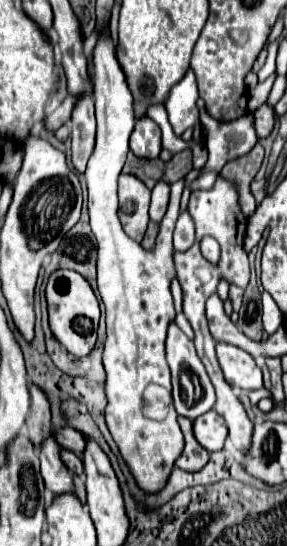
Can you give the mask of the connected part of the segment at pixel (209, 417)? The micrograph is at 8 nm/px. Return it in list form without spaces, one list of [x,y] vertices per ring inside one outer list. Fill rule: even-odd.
[[[211,410],[193,420],[193,434],[205,450],[215,452],[215,450],[223,448],[223,442],[227,438],[227,426],[225,426],[223,418]]]

